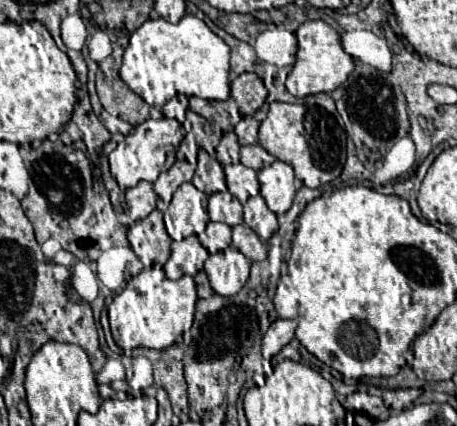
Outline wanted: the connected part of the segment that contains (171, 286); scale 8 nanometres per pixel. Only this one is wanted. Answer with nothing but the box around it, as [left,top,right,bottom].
[108,267,198,351]

